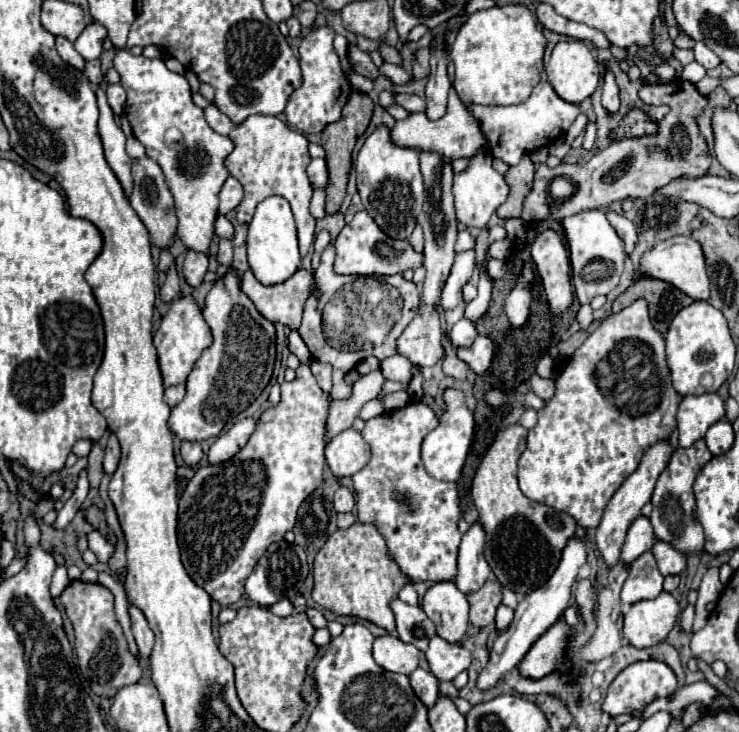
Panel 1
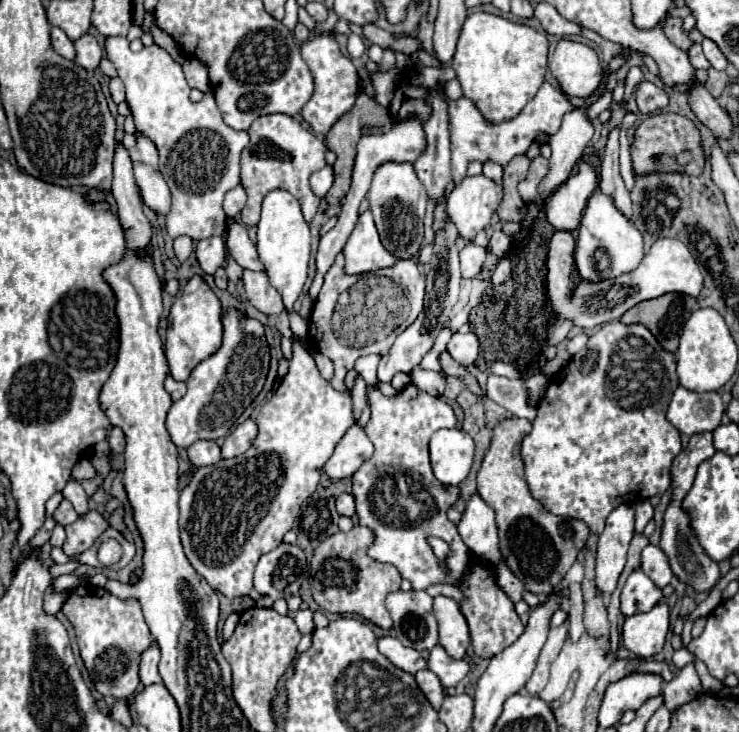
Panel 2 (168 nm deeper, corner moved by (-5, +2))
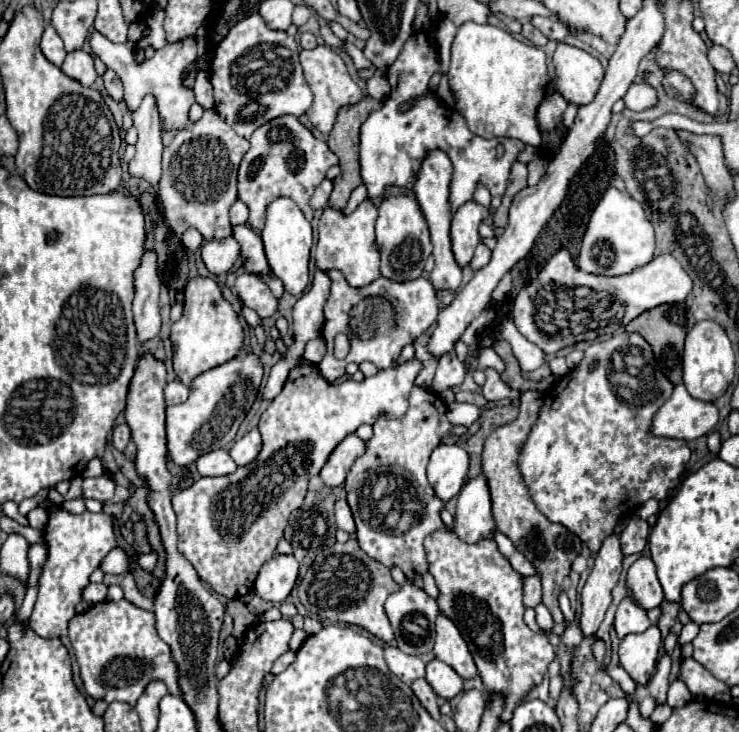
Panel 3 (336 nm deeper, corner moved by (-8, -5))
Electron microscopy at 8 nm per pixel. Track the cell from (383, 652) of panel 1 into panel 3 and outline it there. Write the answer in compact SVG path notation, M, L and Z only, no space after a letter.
M397 646L385 648L385 662L389 664L389 670L405 684L413 684L417 678L425 676L425 664L421 662L421 658L409 656Z

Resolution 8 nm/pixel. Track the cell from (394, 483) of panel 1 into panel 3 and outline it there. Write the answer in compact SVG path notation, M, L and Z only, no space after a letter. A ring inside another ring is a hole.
M413 388L409 410L403 418L377 418L373 438L365 442L365 454L351 466L345 482L361 550L387 568L401 568L407 580L417 588L423 588L423 574L427 574L429 568L423 550L425 536L437 530L449 530L439 516L445 502L435 496L435 490L427 482L425 468L433 448L437 448L445 436L453 434L461 438L465 432L465 426L455 426L447 420L447 406L435 392ZM381 500L393 500L389 502L391 508L385 508L385 514L377 510L377 506L383 506Z

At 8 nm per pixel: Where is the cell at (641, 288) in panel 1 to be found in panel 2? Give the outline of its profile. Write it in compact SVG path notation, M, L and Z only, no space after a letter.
M666 293L662 297L642 301L628 309L622 315L622 323L640 323L650 329L650 333L658 339L658 343L668 351L676 353L678 339L684 327L684 321L690 317L690 297L680 293Z

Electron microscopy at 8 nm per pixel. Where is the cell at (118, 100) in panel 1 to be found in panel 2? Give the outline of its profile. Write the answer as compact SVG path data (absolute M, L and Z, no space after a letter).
M114 77L114 79L110 79L108 87L110 87L110 95L112 95L114 103L122 103L124 101L124 83L118 77Z

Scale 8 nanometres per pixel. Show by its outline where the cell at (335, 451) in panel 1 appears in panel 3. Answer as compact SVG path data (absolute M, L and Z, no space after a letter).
M355 434L347 436L339 444L339 448L335 448L331 460L327 460L319 476L327 486L341 486L349 474L349 468L359 456L363 456L363 452L365 452L365 442Z

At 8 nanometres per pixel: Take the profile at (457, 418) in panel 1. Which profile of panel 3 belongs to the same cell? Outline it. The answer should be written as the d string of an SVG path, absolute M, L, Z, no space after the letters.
M439 444L427 464L429 484L443 502L449 502L461 492L467 482L467 472L469 452L461 444Z

